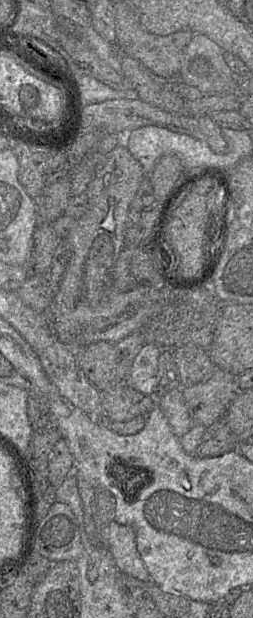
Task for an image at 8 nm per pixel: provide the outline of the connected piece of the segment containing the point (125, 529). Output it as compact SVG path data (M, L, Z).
M114 520L106 527L106 539L110 554L119 571L144 583L151 582L148 571L136 546L135 531L131 526Z

